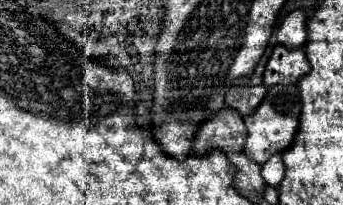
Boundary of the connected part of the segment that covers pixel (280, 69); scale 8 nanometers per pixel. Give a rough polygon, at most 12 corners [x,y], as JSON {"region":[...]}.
{"region":[[275,46],[263,82],[297,84],[311,66],[303,48]]}

